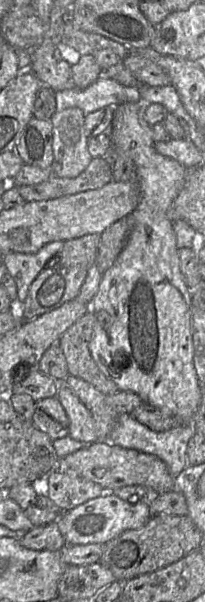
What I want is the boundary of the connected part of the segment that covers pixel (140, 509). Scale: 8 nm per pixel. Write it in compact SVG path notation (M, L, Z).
M106 492L73 509L63 511L56 523L65 538L66 545L103 544L126 530L143 527L152 516L149 501L131 504L113 493Z

